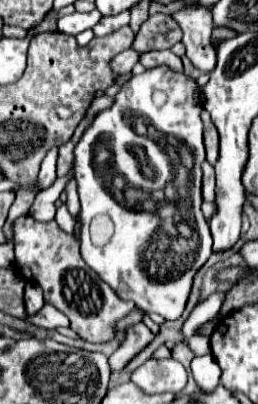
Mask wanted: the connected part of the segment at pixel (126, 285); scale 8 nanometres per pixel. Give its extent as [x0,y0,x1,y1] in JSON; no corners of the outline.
[74,67,212,319]

